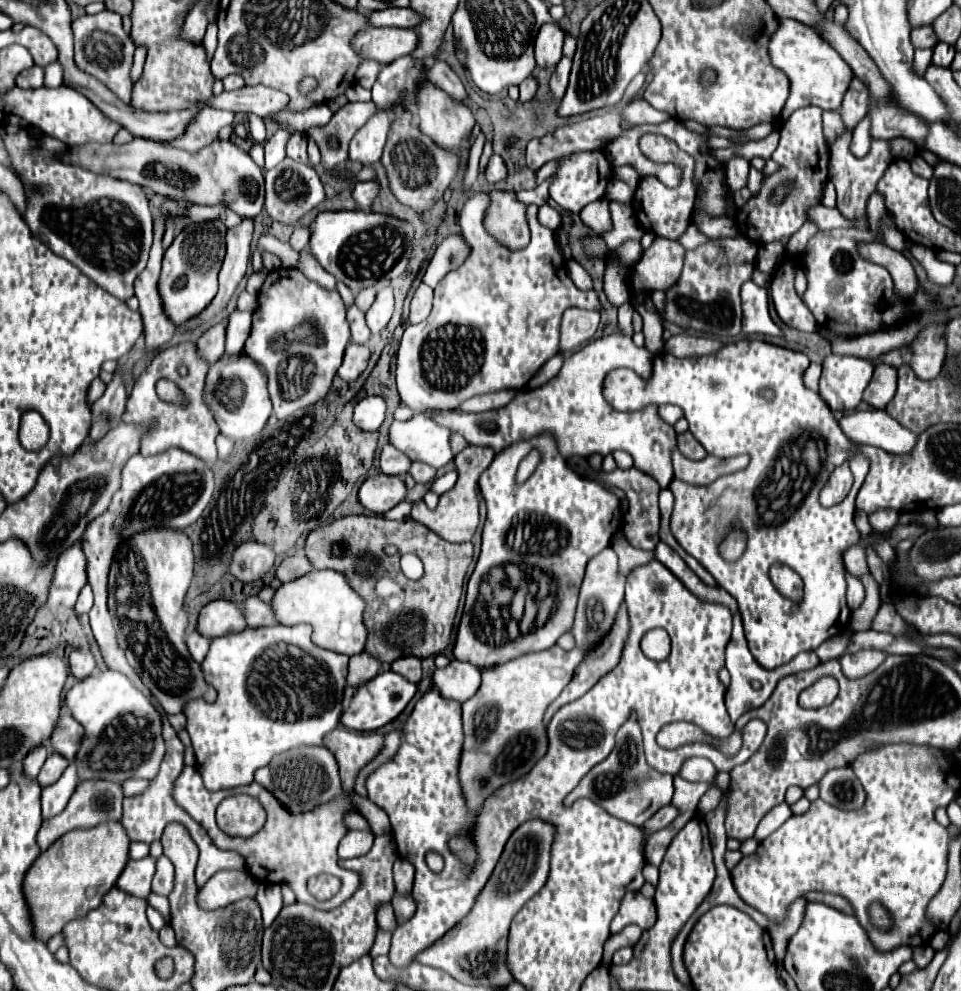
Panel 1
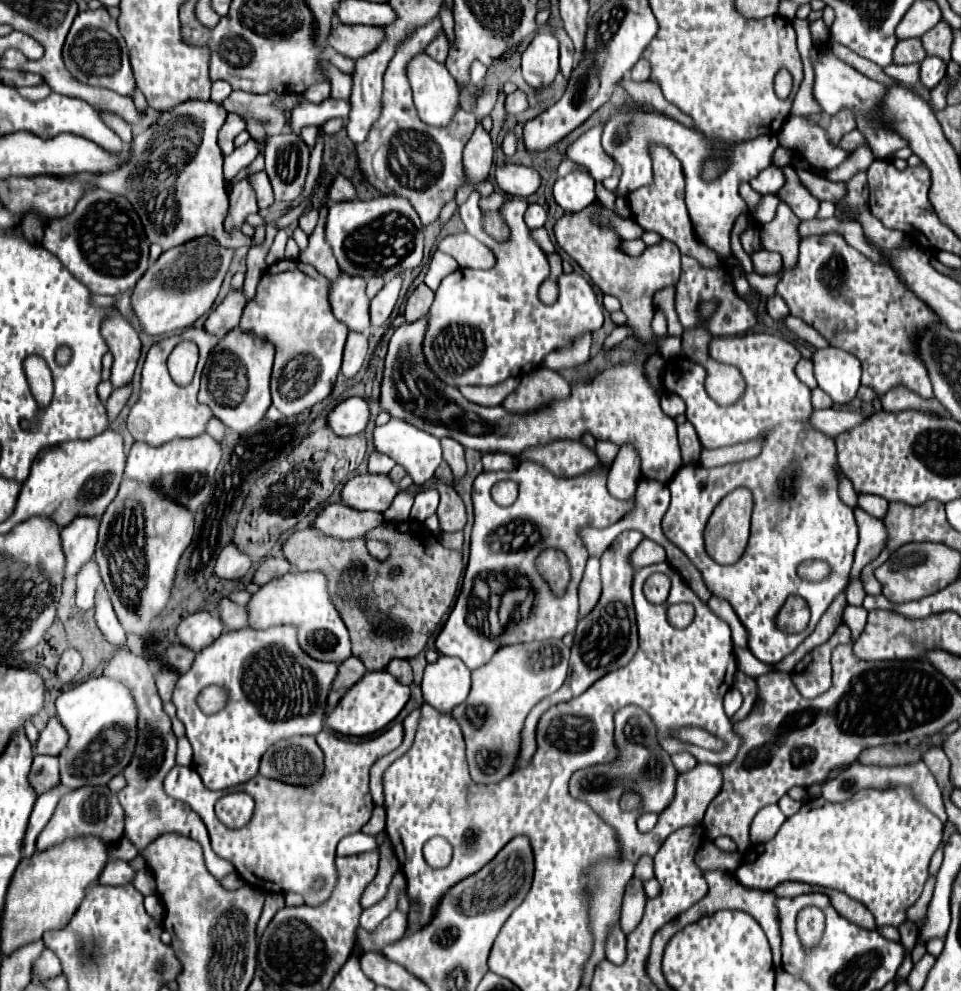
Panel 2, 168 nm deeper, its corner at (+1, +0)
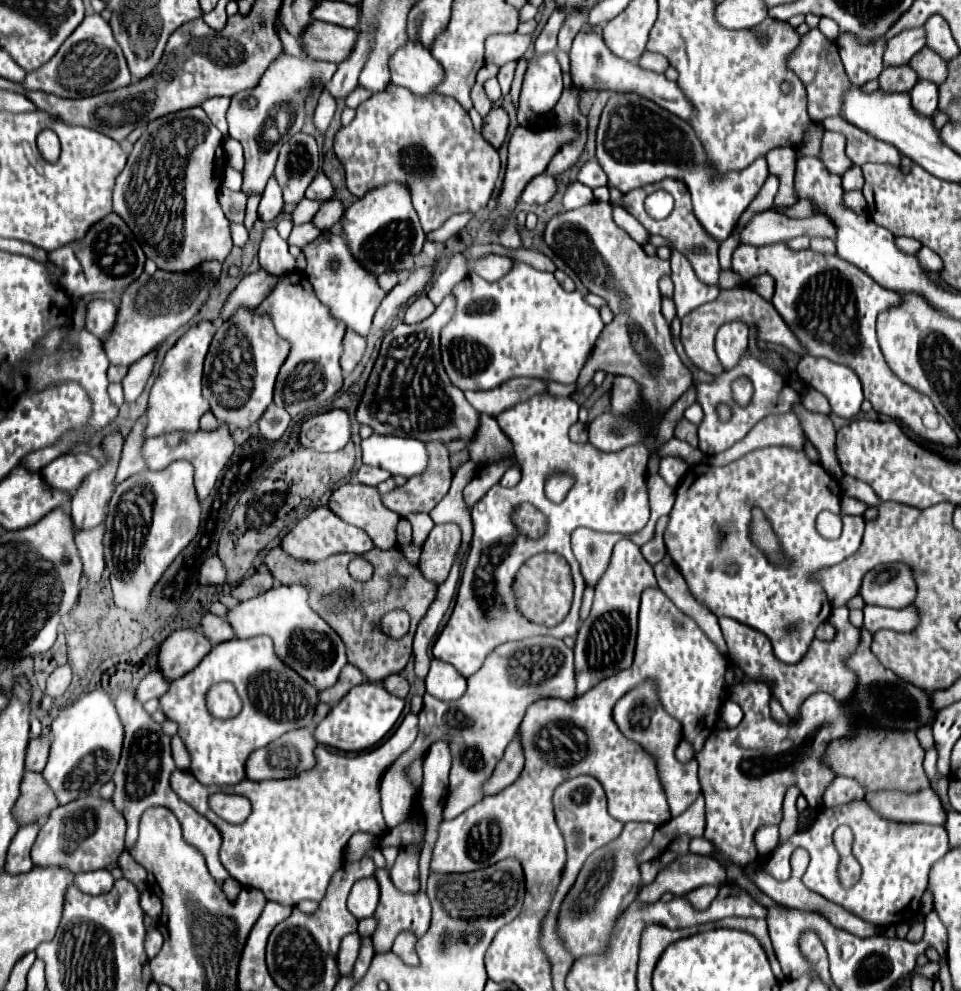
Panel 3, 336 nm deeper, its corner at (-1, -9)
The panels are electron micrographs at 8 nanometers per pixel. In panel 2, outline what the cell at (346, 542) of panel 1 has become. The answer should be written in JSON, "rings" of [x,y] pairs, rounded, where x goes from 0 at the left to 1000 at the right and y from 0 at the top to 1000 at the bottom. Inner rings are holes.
{"rings":[[[429,524],[418,526],[418,528],[400,526],[398,530],[381,538],[381,542],[364,544],[364,546],[352,546],[350,542],[337,542],[337,538],[327,538],[327,534],[308,536],[296,546],[293,556],[308,576],[335,576],[341,582],[341,592],[343,592],[348,610],[364,637],[366,661],[375,663],[383,677],[398,677],[412,663],[429,665],[437,657],[441,657],[445,645],[458,633],[460,623],[468,617],[475,596],[477,596],[481,576],[483,576],[481,556],[464,554],[456,546],[456,542],[450,540],[450,536],[445,536],[441,528],[429,526]],[[383,544],[393,544],[393,546],[404,548],[406,562],[402,566],[389,564],[381,554]],[[410,572],[416,574],[414,582],[408,580]],[[391,596],[402,596],[402,600],[393,600]]]}

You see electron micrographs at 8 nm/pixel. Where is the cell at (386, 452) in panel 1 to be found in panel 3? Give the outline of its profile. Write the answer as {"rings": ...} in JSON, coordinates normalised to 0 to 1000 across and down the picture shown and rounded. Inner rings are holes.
{"rings":[[[377,470],[373,476],[370,476],[370,484],[381,488],[381,490],[391,490],[400,484],[404,484],[408,478],[404,478],[402,474],[398,472],[389,472],[389,470]]]}

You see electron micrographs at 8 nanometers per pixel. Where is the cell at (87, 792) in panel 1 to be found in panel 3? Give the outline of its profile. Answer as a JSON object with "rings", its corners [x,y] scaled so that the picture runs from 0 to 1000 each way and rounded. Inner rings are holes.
{"rings":[[[87,803],[54,817],[33,854],[33,870],[35,874],[62,874],[75,882],[104,878],[119,872],[129,860],[129,842],[129,823],[114,807],[104,803]]]}

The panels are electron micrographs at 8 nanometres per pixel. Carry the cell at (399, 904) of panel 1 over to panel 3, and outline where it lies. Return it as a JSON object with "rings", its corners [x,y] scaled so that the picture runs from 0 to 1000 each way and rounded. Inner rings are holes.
{"rings":[[[362,942],[358,945],[352,961],[352,979],[354,983],[366,983],[366,975],[373,967],[373,957],[375,957],[375,942]]]}

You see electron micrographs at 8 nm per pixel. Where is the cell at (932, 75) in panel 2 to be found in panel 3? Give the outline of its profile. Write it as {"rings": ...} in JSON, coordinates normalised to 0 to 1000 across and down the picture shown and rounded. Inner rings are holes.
{"rings":[[[957,81],[949,89],[947,99],[949,99],[949,109],[955,115],[961,115],[964,119],[970,119],[970,115],[974,113],[974,107],[976,107],[976,87],[970,85],[970,83]]]}

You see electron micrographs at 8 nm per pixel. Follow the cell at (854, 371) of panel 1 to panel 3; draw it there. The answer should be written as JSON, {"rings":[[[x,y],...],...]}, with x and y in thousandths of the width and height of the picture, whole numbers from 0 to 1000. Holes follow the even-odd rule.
{"rings":[[[835,359],[828,375],[839,390],[862,402],[870,420],[884,424],[895,416],[895,408],[899,404],[897,387],[882,369],[864,365],[862,361]]]}

